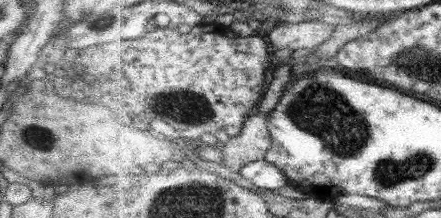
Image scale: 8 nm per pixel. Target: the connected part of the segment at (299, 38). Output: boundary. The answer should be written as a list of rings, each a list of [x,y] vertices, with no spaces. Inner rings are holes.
[[[304,20],[301,23],[279,23],[268,34],[268,40],[274,48],[289,47],[292,50],[298,48],[320,47],[332,38],[336,32],[336,25],[326,22]]]

